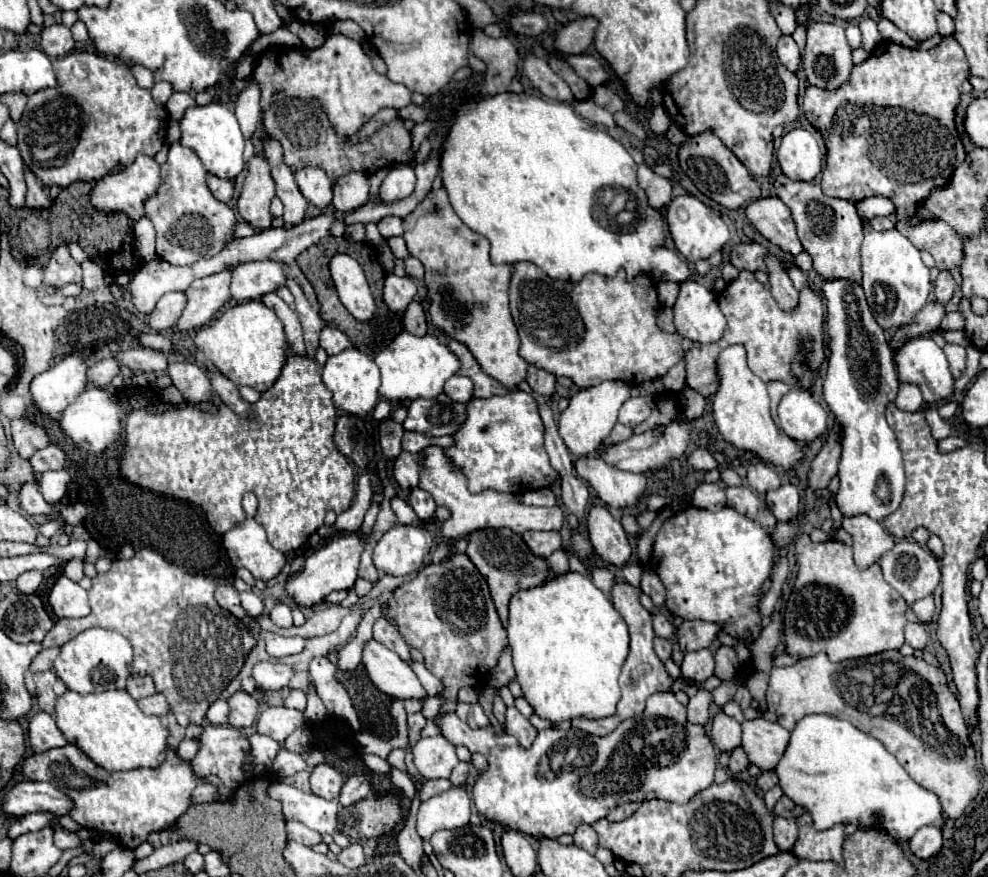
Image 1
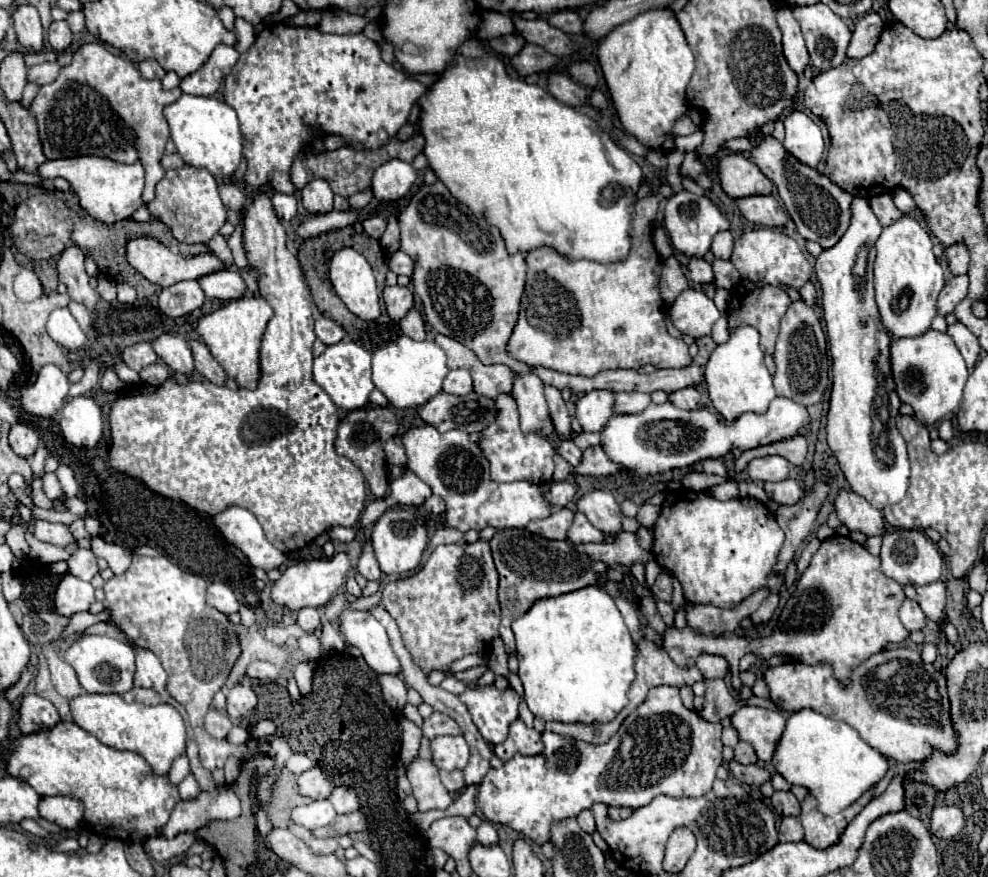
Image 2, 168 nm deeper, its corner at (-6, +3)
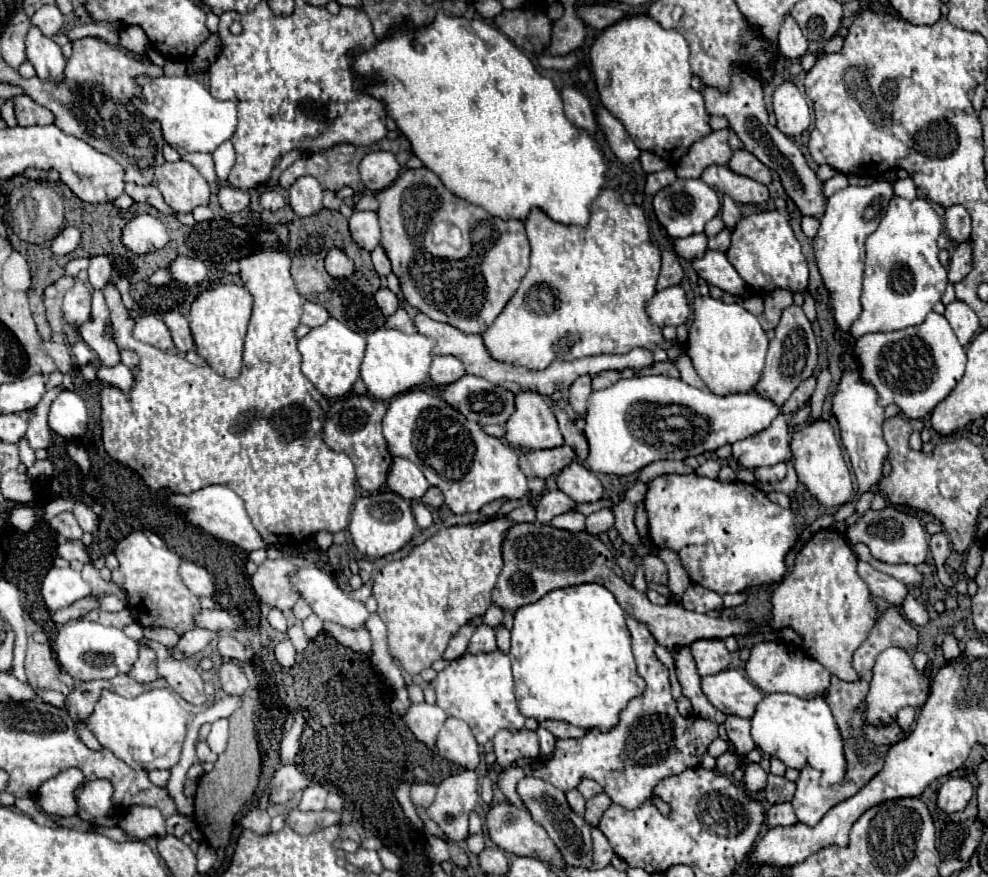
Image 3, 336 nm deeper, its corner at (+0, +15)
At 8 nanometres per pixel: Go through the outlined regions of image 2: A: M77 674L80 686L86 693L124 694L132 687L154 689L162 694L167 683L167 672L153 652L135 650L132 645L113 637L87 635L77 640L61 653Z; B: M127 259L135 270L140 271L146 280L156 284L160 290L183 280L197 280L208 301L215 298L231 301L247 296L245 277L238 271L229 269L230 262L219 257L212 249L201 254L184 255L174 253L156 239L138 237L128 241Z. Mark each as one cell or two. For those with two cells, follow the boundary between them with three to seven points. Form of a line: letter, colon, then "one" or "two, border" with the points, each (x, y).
A: two, border (135, 650), (135, 668), (133, 686)
B: two, border (228, 269), (214, 271), (197, 280)

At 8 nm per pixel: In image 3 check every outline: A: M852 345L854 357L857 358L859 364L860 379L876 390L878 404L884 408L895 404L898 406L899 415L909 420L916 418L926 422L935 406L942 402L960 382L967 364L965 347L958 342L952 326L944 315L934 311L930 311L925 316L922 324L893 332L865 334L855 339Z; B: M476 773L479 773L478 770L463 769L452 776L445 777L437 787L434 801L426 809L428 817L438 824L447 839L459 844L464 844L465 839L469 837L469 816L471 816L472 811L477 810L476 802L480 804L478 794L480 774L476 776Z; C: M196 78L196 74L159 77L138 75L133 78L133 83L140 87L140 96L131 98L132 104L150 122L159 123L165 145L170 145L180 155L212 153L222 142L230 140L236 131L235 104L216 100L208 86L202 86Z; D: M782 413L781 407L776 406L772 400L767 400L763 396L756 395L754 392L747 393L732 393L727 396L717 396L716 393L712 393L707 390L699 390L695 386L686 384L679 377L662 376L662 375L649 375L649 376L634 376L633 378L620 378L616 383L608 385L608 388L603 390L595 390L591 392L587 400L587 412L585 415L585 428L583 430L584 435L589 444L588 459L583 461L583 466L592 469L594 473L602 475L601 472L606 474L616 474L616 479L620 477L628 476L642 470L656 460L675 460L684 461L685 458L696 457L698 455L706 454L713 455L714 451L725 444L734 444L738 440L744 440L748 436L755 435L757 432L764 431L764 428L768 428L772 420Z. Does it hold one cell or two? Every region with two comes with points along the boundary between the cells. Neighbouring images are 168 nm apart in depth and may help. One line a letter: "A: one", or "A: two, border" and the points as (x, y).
A: one
B: one
C: one
D: one

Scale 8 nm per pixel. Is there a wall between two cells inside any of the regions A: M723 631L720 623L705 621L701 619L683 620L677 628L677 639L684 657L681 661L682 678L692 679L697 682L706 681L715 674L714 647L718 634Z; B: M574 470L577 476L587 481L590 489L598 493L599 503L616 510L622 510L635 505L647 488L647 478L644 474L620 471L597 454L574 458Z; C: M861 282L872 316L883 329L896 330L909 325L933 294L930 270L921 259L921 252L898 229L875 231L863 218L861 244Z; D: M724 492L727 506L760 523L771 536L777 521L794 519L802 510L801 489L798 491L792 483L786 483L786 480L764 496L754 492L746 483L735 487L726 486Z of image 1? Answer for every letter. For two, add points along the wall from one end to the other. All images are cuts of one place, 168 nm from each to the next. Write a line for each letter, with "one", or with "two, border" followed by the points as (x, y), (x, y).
A: two, border (711, 648), (699, 648), (684, 654)
B: one
C: one
D: two, border (763, 496), (767, 508), (777, 520)

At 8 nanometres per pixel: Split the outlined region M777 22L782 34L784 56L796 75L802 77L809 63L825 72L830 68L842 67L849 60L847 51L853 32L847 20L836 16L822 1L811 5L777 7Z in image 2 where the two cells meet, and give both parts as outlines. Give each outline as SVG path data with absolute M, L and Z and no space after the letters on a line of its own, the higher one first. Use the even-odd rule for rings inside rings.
M822 1L811 5L790 6L790 11L801 26L811 66L825 72L830 68L842 67L842 64L849 60L847 51L853 32L851 32L847 20L836 16Z
M777 7L777 22L782 34L783 53L796 75L802 77L803 70L810 63L801 26L795 20L790 7Z

